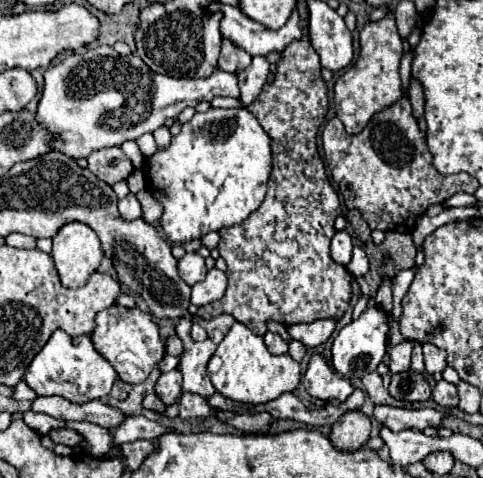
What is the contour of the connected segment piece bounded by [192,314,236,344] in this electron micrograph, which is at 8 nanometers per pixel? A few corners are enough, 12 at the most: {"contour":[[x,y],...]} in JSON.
{"contour":[[220,314],[212,320],[202,320],[198,323],[208,332],[212,342],[222,342],[228,328],[236,320],[230,314]]}

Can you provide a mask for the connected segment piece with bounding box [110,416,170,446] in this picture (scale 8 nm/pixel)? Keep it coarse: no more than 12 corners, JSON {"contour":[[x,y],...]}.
{"contour":[[128,416],[110,428],[120,446],[140,438],[156,440],[170,432],[144,416]]}

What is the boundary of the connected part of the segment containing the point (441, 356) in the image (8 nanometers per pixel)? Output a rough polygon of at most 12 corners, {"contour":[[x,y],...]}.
{"contour":[[422,344],[428,374],[446,368],[446,352]]}

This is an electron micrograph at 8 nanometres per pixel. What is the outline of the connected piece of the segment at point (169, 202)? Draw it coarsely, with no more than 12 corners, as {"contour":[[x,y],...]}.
{"contour":[[246,108],[196,112],[146,160],[170,242],[264,200],[268,134]]}

